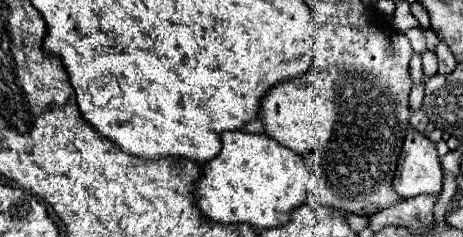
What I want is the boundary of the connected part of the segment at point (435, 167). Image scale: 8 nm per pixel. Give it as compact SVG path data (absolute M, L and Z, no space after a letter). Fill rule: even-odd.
M415 130L405 136L397 160L393 190L401 198L413 198L419 194L439 196L443 190L443 172L435 144Z

